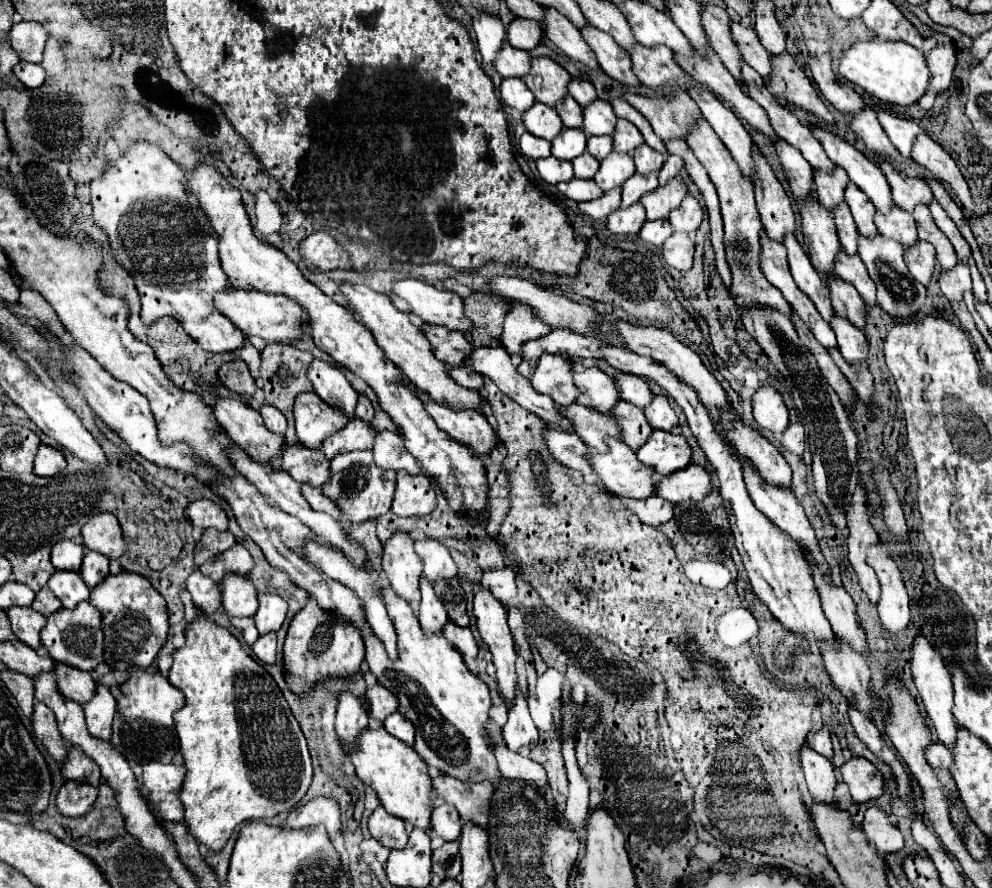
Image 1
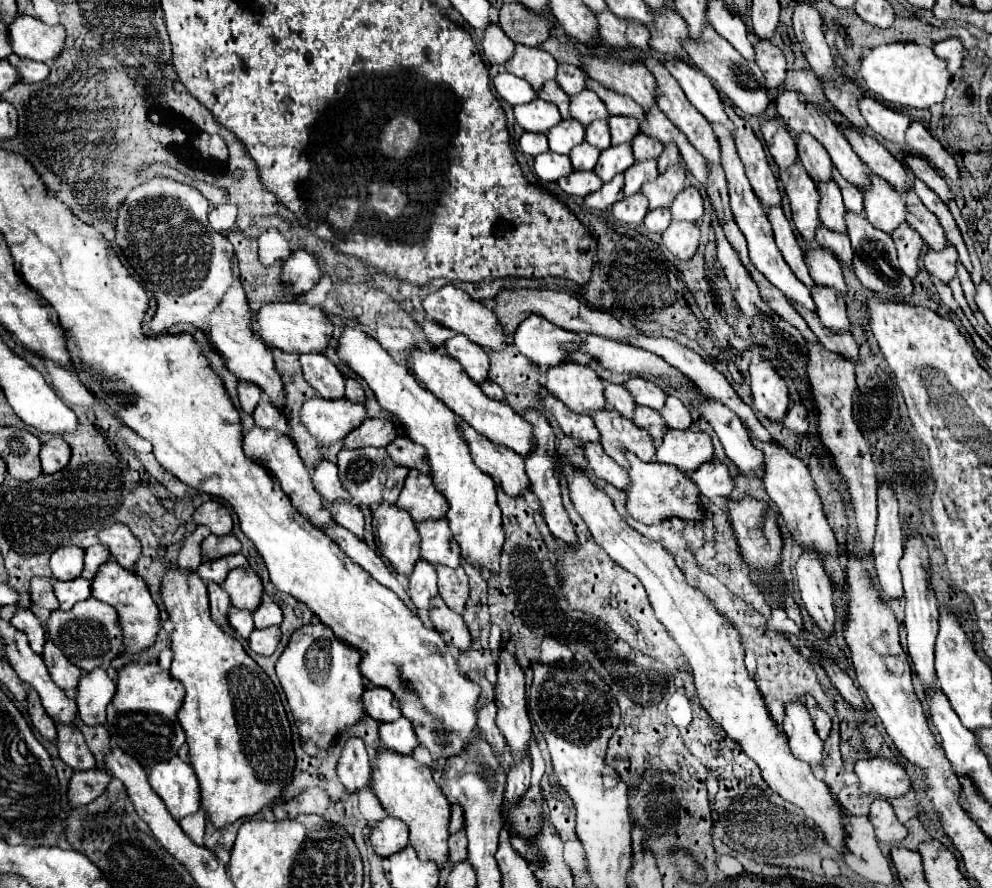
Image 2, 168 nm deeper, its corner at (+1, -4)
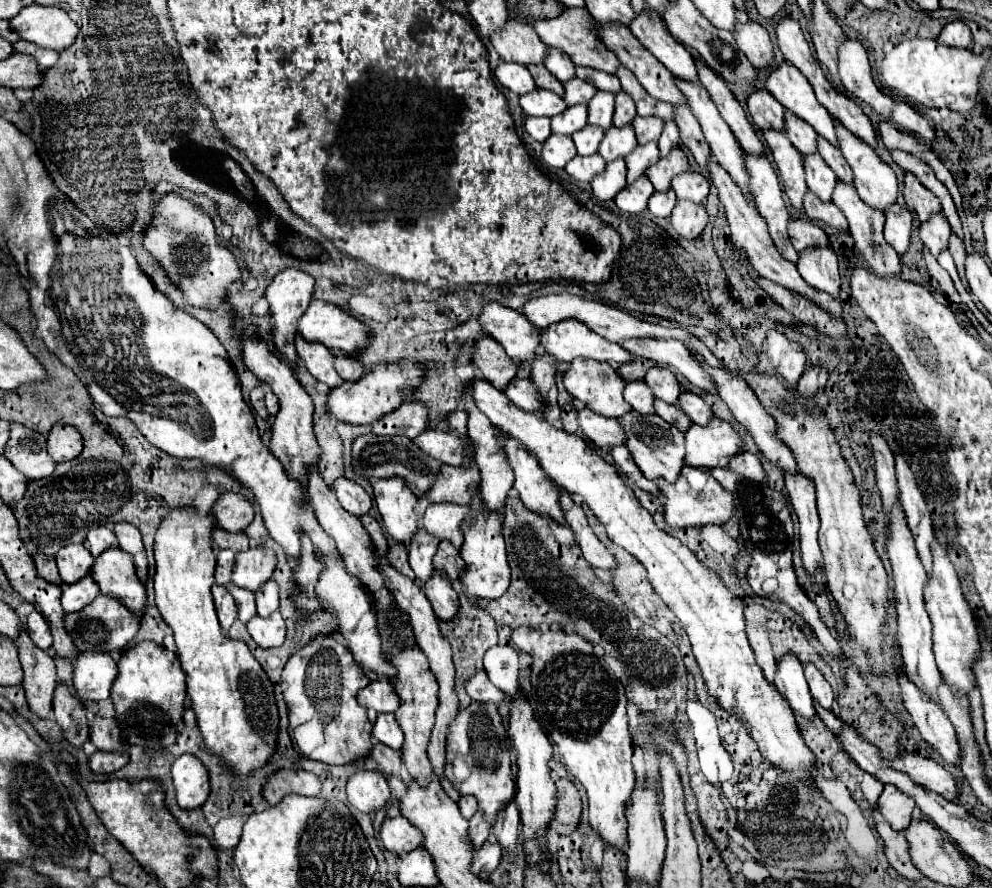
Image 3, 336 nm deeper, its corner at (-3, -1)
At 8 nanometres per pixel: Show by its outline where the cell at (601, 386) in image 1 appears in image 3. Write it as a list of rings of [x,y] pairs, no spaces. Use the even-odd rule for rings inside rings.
[[[643,381],[627,383],[627,387],[625,387],[625,401],[639,413],[645,413],[645,415],[655,413],[655,409],[653,409],[655,395],[653,395],[653,391],[647,385],[643,385]]]

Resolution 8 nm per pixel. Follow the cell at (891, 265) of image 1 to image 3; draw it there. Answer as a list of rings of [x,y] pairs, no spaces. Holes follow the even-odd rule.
[[[837,179],[835,191],[833,191],[833,203],[845,213],[845,217],[849,221],[849,231],[851,231],[851,235],[855,239],[855,247],[861,253],[861,257],[867,261],[867,265],[871,267],[871,271],[877,273],[877,277],[897,275],[901,271],[901,263],[899,263],[899,255],[895,253],[895,249],[883,237],[885,215],[879,213],[879,209],[863,203],[861,197],[859,197],[859,193],[855,191],[855,187],[851,183],[843,183],[839,179]]]

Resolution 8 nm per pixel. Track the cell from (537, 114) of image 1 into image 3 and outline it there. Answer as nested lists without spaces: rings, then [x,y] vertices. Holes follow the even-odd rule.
[[[535,87],[531,93],[521,95],[521,109],[525,115],[553,117],[557,113],[563,113],[565,107],[567,103],[557,93],[551,93],[549,89]]]

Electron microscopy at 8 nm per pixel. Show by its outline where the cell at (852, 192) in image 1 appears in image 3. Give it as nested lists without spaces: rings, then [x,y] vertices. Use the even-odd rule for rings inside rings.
[[[817,135],[817,151],[841,181],[845,181],[845,183],[853,181],[853,173],[851,173],[851,169],[849,169],[849,165],[847,165],[847,161],[845,161],[845,157],[843,157],[839,147],[835,149],[835,145],[825,141],[825,137]]]

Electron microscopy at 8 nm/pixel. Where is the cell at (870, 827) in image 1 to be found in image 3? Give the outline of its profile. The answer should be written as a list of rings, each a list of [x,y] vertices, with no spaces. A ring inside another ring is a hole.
[[[885,785],[883,793],[879,795],[877,807],[895,831],[905,831],[911,823],[911,811],[915,807],[915,801],[913,797],[901,793],[895,785]]]

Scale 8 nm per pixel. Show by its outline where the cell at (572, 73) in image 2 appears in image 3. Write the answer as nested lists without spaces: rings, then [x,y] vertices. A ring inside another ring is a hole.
[[[547,47],[543,65],[545,65],[561,83],[569,81],[569,79],[575,75],[575,63],[569,61],[569,57],[567,57],[563,51],[553,49],[553,47]]]

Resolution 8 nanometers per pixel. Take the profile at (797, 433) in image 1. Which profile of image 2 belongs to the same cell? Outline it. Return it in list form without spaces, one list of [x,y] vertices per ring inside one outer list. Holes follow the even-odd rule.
[[[793,404],[789,410],[787,410],[787,416],[783,420],[785,428],[787,430],[793,430],[793,432],[799,432],[799,434],[805,434],[807,432],[807,410],[803,404]]]

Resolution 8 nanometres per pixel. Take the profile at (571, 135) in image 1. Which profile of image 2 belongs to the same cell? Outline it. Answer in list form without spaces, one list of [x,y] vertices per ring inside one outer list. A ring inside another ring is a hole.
[[[561,120],[551,132],[547,132],[549,148],[557,154],[569,154],[577,144],[585,140],[585,128],[577,120]]]

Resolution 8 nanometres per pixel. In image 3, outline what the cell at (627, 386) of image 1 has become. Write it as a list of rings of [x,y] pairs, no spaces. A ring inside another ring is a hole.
[[[661,367],[649,369],[645,383],[651,387],[657,399],[663,399],[667,403],[677,403],[681,395],[681,385],[669,369],[661,369]]]

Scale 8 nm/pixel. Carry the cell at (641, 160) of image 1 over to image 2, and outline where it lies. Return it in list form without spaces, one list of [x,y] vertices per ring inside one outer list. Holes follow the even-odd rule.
[[[645,134],[635,136],[631,146],[633,146],[633,154],[635,154],[637,162],[641,162],[641,160],[657,160],[661,156],[661,152],[663,152],[663,146],[657,140],[651,140]]]

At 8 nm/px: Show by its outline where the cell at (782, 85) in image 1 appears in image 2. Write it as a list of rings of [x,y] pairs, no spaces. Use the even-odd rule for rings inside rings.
[[[765,40],[755,44],[755,62],[761,68],[769,90],[783,90],[785,88],[785,80],[787,80],[785,56],[775,44],[765,42]]]

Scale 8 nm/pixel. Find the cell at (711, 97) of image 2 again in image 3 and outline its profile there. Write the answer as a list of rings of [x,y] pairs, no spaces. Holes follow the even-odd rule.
[[[643,9],[631,19],[629,29],[645,45],[645,49],[649,49],[675,77],[697,81],[693,55],[677,39],[671,37],[659,13],[653,9]]]

